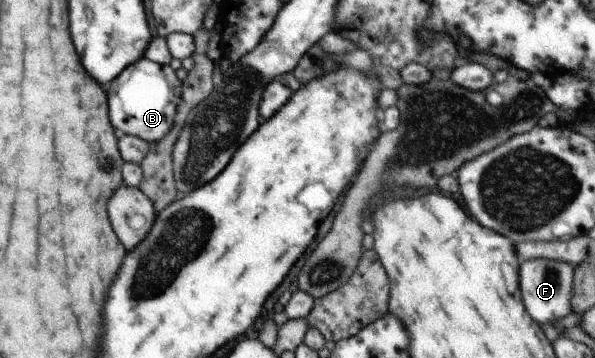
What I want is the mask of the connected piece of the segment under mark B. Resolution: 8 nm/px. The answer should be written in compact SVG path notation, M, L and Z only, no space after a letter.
M145 56L132 66L128 66L118 78L116 84L108 86L108 104L112 104L112 124L116 130L126 135L134 135L148 142L148 144L162 141L176 126L178 106L182 102L183 81L176 77L176 71L170 65L156 64Z

